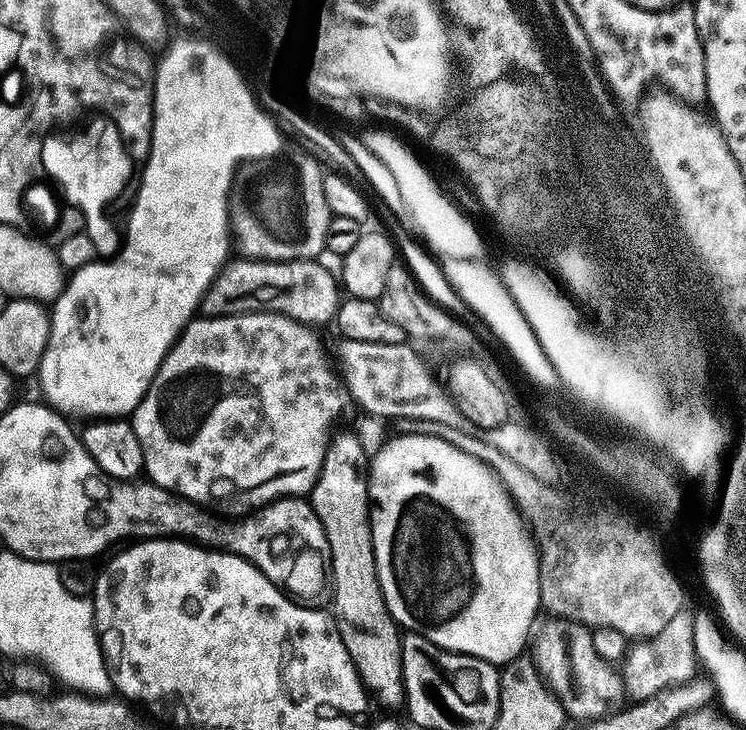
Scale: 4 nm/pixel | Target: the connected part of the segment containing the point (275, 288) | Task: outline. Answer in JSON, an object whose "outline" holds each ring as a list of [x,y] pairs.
{"outline":[[[233,259],[216,277],[202,305],[206,316],[235,316],[237,312],[277,312],[305,326],[331,325],[342,299],[335,275],[314,260]]]}

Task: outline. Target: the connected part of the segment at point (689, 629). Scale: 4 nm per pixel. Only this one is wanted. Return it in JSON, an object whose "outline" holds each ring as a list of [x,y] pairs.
{"outline":[[[682,610],[674,616],[663,627],[658,635],[650,639],[635,643],[633,649],[629,649],[624,660],[625,689],[627,693],[635,698],[648,699],[651,696],[659,695],[664,689],[676,686],[688,681],[697,669],[698,661],[694,652],[693,644],[693,613]]]}

